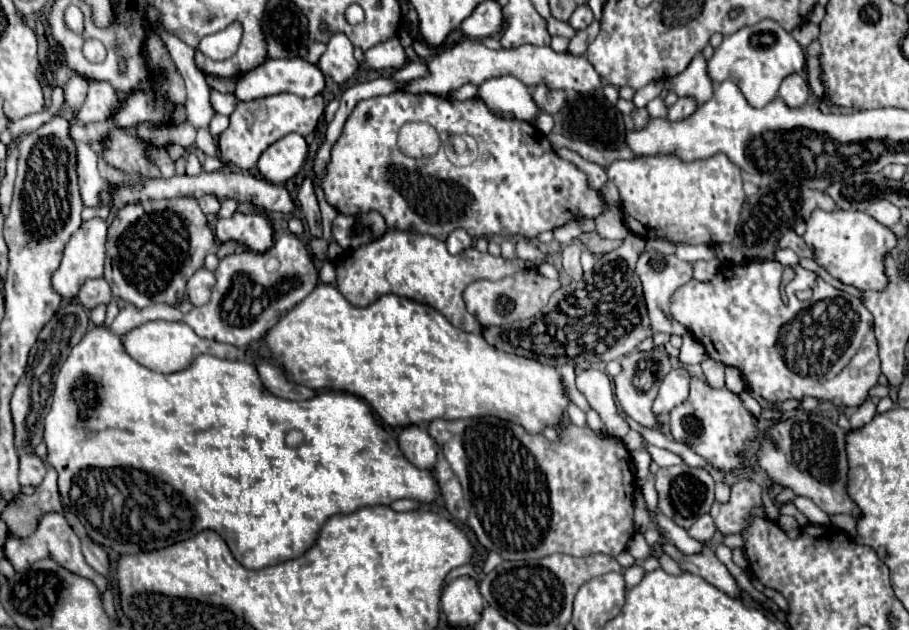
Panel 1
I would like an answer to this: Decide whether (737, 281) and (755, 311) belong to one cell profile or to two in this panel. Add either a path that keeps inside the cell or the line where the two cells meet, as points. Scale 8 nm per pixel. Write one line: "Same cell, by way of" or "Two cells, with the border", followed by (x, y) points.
Same cell, by way of (743, 296)

